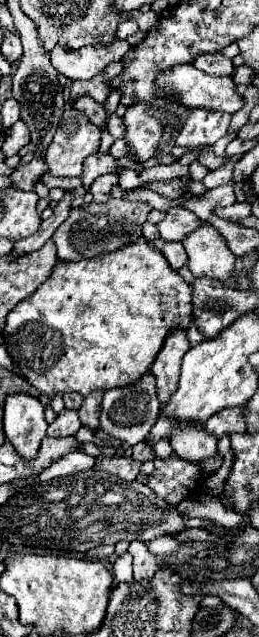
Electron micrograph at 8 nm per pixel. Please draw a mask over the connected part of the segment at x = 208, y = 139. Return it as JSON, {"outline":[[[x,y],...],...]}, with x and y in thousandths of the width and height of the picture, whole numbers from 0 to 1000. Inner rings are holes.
{"outline":[[[737,173],[737,185],[714,192],[699,214],[683,217],[683,229],[761,232],[838,223],[853,214],[876,210],[892,182],[861,176],[815,176],[815,173]]]}

